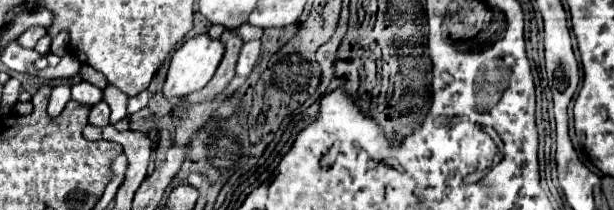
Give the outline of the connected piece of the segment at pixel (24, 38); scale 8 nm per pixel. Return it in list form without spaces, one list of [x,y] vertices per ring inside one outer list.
[[[30,27],[28,31],[24,31],[24,33],[18,37],[18,43],[20,43],[22,47],[26,47],[26,49],[34,49],[36,41],[38,41],[40,37],[44,37],[44,35],[46,35],[46,29],[44,29],[44,27]]]

